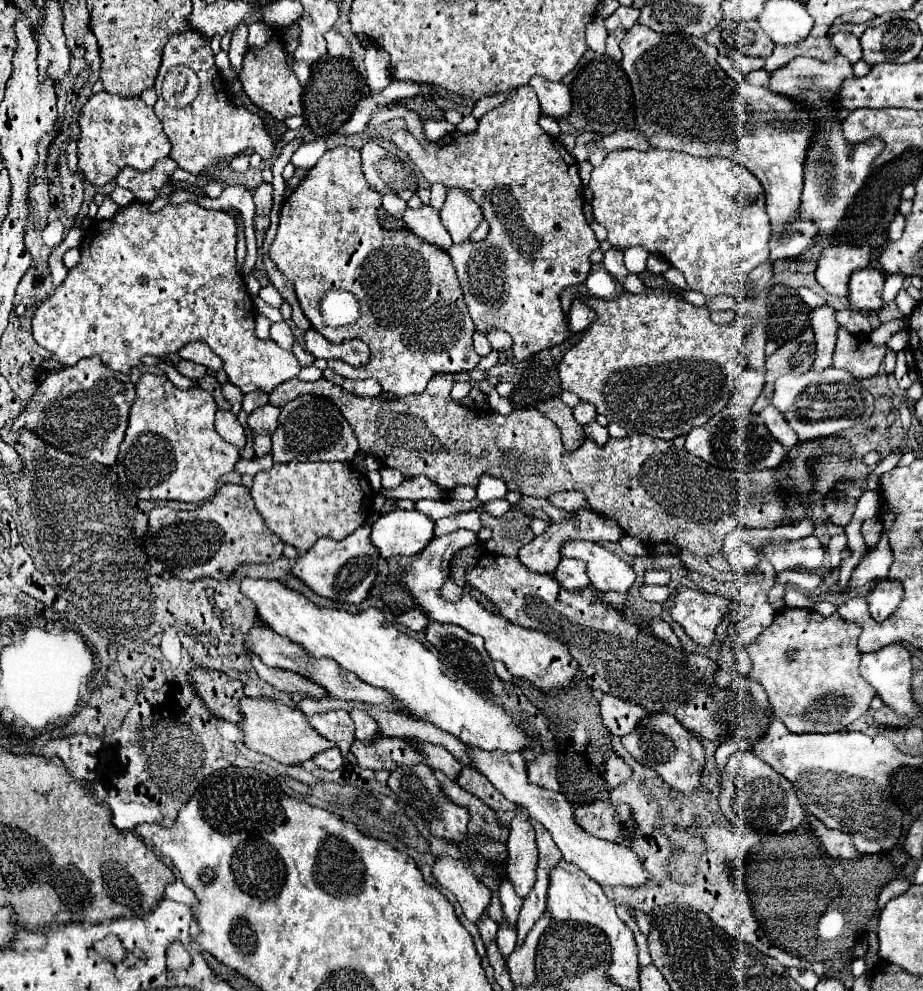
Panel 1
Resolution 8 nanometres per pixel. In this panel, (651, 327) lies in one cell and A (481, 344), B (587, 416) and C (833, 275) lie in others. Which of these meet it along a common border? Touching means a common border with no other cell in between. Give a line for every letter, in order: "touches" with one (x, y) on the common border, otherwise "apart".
A: apart
B: touches (590, 403)
C: apart

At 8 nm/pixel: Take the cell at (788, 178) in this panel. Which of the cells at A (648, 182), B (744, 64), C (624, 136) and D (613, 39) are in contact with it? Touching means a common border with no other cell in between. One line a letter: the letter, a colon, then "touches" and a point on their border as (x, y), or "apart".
A: touches (731, 161)
B: touches (727, 72)
C: touches (644, 136)
D: touches (620, 47)

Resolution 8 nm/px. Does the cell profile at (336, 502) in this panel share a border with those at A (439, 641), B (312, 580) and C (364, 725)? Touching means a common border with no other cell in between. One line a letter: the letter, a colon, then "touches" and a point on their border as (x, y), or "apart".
A: apart
B: touches (333, 538)
C: apart

